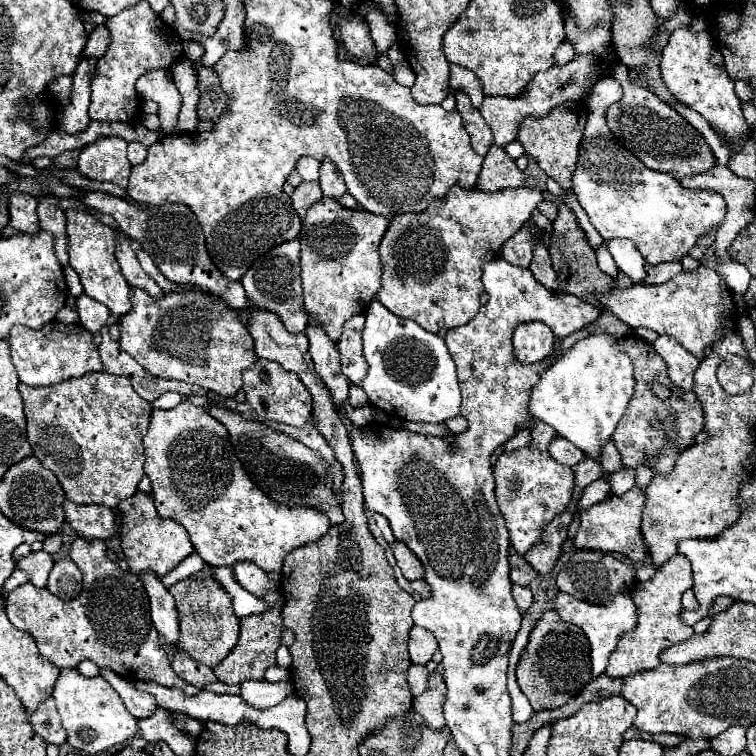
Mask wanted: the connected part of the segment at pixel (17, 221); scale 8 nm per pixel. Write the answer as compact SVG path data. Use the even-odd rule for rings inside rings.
M21 191L12 194L8 201L10 225L20 233L28 233L28 235L38 233L40 223L36 215L36 205L38 205L38 199L30 194Z

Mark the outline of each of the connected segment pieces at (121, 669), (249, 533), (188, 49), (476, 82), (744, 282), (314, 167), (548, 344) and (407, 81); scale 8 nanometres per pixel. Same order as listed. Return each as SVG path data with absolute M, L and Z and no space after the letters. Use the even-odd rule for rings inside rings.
M74 539L70 545L70 559L78 565L78 569L84 573L84 591L72 599L72 601L62 601L54 597L46 589L36 589L30 582L18 587L8 595L8 619L12 621L14 627L24 629L34 635L38 649L44 657L48 657L58 669L74 669L80 661L90 659L98 667L108 667L120 677L128 681L156 681L158 685L164 687L178 687L186 695L196 695L200 693L198 687L192 687L190 683L184 683L174 669L170 667L170 659L166 651L162 649L162 643L158 639L158 631L154 629L150 621L150 603L148 603L148 593L144 591L144 585L140 583L140 577L128 571L122 571L118 563L110 561L106 557L106 545L104 541L84 541L84 539Z
M182 401L174 409L154 409L150 415L150 427L144 437L146 463L144 473L152 483L152 497L160 517L170 517L186 527L196 553L220 567L240 561L252 561L264 571L282 571L284 557L308 541L320 539L330 529L328 517L322 511L312 511L312 507L280 507L272 503L264 491L260 491L244 471L238 461L226 427L216 421L204 407L196 407L190 401Z
M184 41L184 55L190 61L198 63L204 57L204 47L200 43L196 43L196 41Z
M450 63L450 87L462 89L472 99L472 105L480 105L484 99L480 79L472 71L468 71L466 67L460 67L456 63Z
M716 261L714 271L724 279L724 283L726 283L732 291L744 293L744 291L748 289L750 273L748 273L748 269L746 269L742 263L736 263L736 261L720 263L720 261Z
M302 157L302 159L296 163L296 171L300 173L302 181L318 179L318 169L320 169L320 161L318 161L318 159L312 159L312 157Z
M520 323L512 335L514 357L522 365L538 363L554 351L554 339L554 333L544 323Z
M404 59L392 65L392 77L400 85L406 85L406 87L414 85L414 71L410 69L410 65Z

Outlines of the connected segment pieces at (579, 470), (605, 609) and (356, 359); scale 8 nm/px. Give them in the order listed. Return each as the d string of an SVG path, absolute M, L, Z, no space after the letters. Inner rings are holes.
M584 459L580 463L576 463L572 467L574 471L574 493L572 493L572 499L566 507L564 513L556 515L542 531L540 535L540 541L536 545L532 545L528 551L526 551L526 561L540 573L550 573L552 567L556 565L556 559L560 557L560 551L562 551L562 543L564 539L568 537L568 527L570 523L574 521L574 513L576 513L576 505L578 505L578 499L582 495L582 491L586 489L586 483L584 483Z
M559 592L556 596L555 610L564 621L570 621L578 627L584 629L588 641L590 641L590 659L592 659L592 677L600 677L608 665L608 657L610 653L616 649L620 635L632 631L636 627L636 605L632 601L630 595L616 595L614 601L610 605L592 605L586 601L580 601L572 595Z
M360 313L344 323L342 337L336 343L342 359L342 373L354 385L360 385L364 375L368 373L368 363L362 355L362 329L364 329L364 315Z

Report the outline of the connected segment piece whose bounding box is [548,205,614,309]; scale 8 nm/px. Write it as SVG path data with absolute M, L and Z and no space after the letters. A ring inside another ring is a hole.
M562 205L560 207L560 213L558 213L558 219L552 223L552 237L550 237L550 257L552 257L552 267L560 279L560 289L564 293L572 293L592 305L596 305L598 309L600 303L596 303L596 299L592 299L592 295L596 295L596 291L604 293L604 291L610 291L614 287L614 279L606 273L600 271L598 263L596 263L596 253L594 249L588 245L586 241L586 233L580 229L578 221L576 221L576 215L570 211L570 207Z

